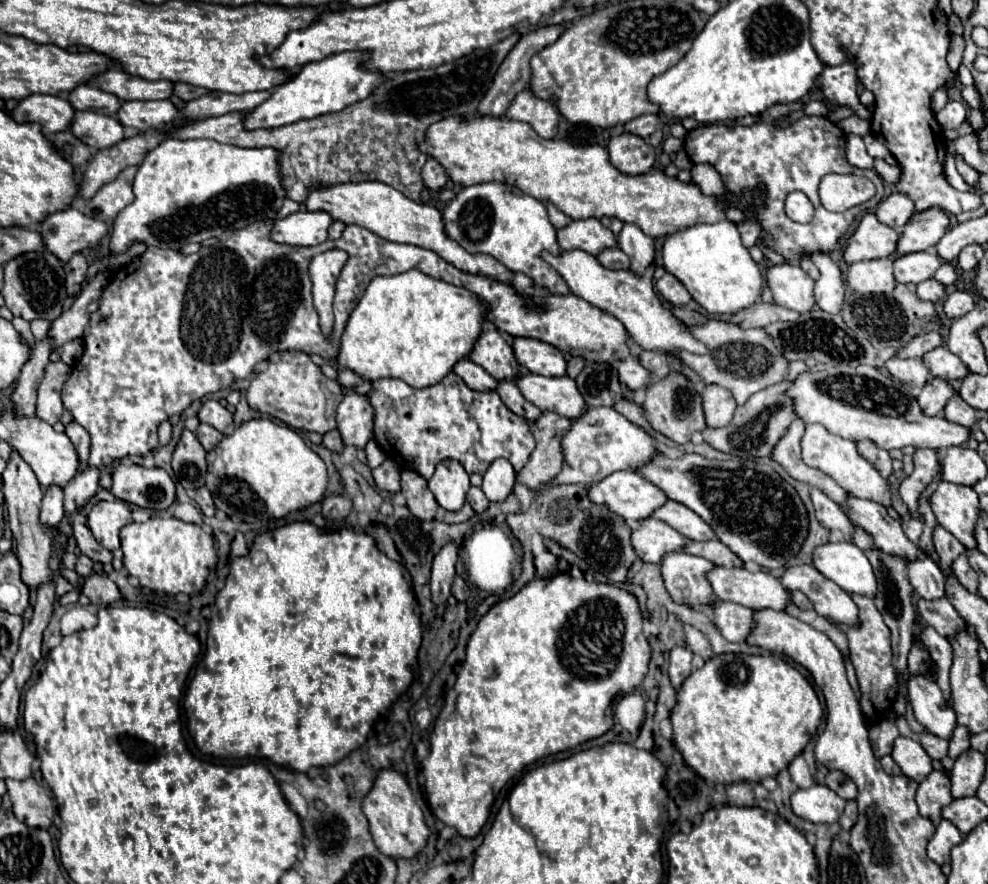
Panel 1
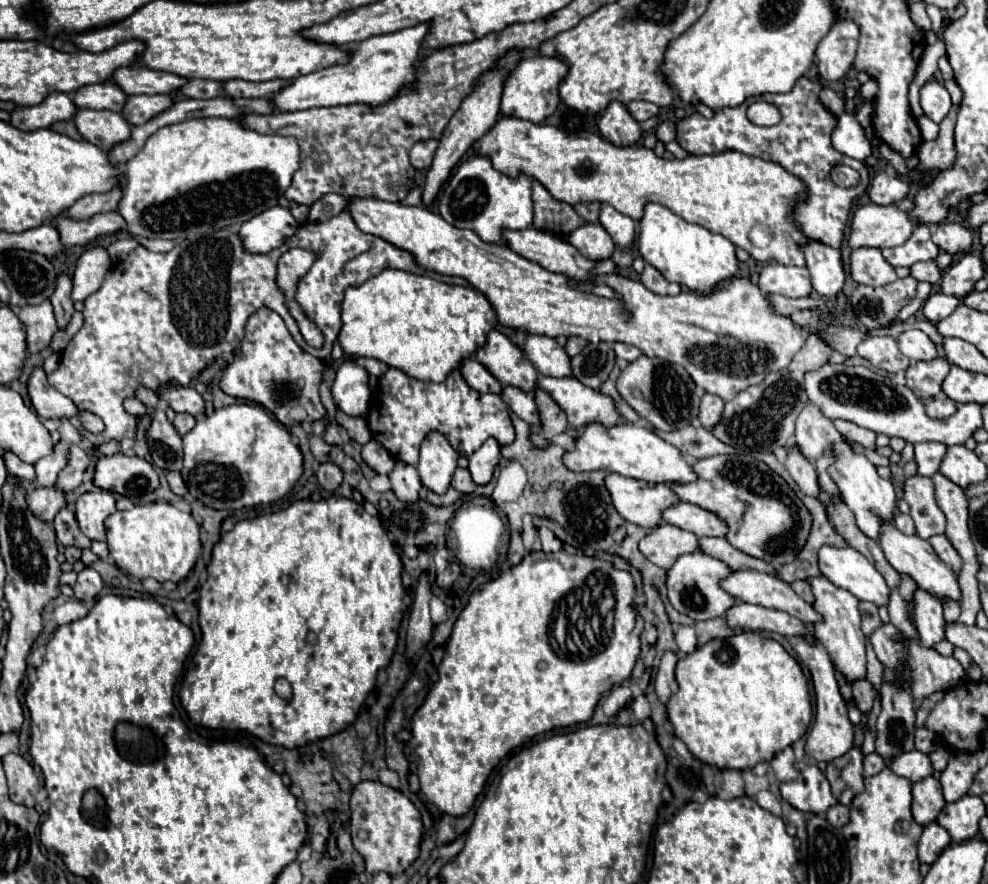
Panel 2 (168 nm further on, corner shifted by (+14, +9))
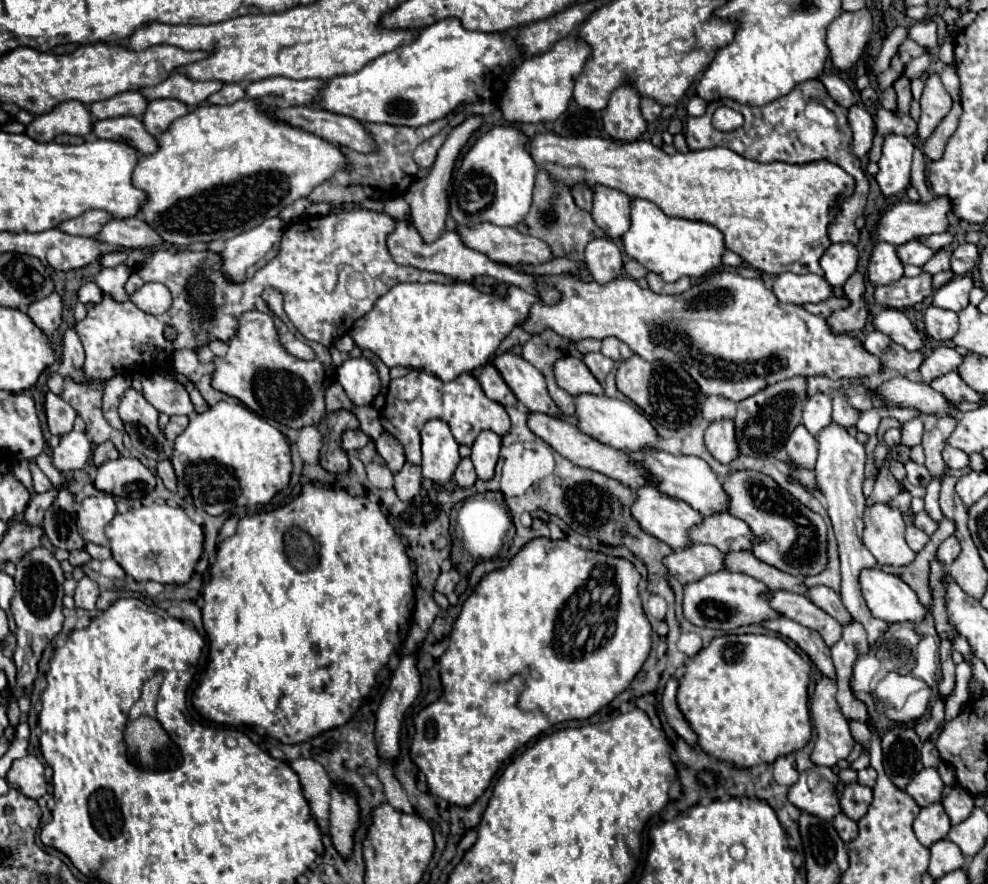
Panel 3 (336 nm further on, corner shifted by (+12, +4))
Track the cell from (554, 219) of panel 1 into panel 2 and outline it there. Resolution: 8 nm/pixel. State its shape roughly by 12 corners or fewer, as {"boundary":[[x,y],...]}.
{"boundary":[[533,181],[533,227],[567,239],[585,221]]}

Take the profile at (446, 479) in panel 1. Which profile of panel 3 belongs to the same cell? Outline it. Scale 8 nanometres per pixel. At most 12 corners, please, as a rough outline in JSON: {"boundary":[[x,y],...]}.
{"boundary":[[449,424],[421,428],[423,478],[447,484],[461,460]]}

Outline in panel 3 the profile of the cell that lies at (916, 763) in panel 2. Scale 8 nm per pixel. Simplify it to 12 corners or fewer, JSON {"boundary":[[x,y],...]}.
{"boundary":[[935,768],[921,770],[907,794],[921,806],[941,802],[943,782]]}

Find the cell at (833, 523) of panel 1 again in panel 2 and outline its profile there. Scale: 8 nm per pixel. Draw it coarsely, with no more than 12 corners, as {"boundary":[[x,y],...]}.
{"boundary":[[797,445],[787,451],[787,469],[799,489],[819,497],[815,465]]}

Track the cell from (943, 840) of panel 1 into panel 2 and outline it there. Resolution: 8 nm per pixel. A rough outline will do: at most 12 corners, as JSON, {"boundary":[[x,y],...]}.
{"boundary":[[939,823],[923,827],[919,837],[919,861],[933,863],[951,843]]}

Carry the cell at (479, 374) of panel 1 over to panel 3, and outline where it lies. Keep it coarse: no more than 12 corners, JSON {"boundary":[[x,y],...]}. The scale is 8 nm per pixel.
{"boundary":[[487,364],[479,380],[487,398],[517,406],[517,396],[501,372]]}

